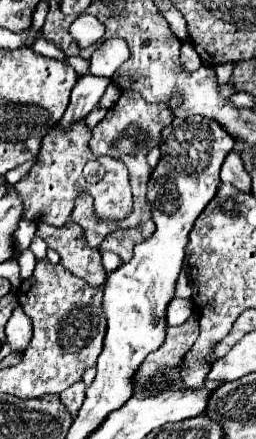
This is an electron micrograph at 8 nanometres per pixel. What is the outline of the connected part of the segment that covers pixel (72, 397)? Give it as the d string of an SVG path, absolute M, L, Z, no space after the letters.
M78 381L76 385L72 385L72 387L68 387L66 391L60 393L60 401L62 401L62 405L68 409L68 413L70 413L72 417L76 417L78 409L80 409L82 403L84 403L84 391L86 391L84 383Z

